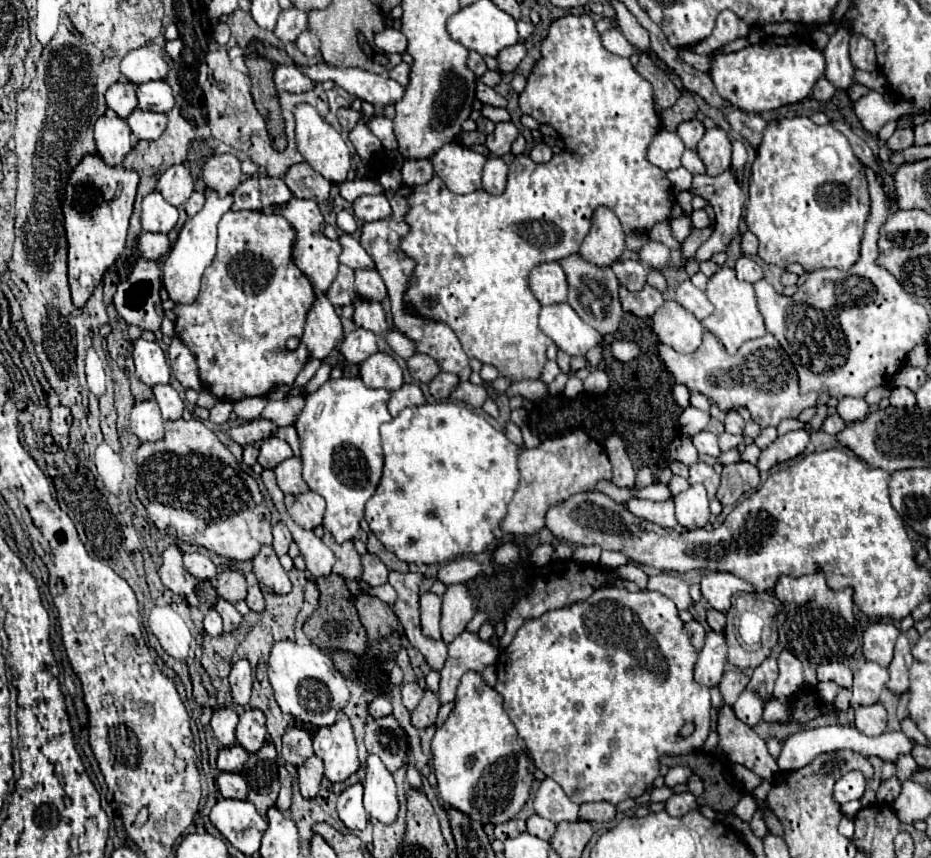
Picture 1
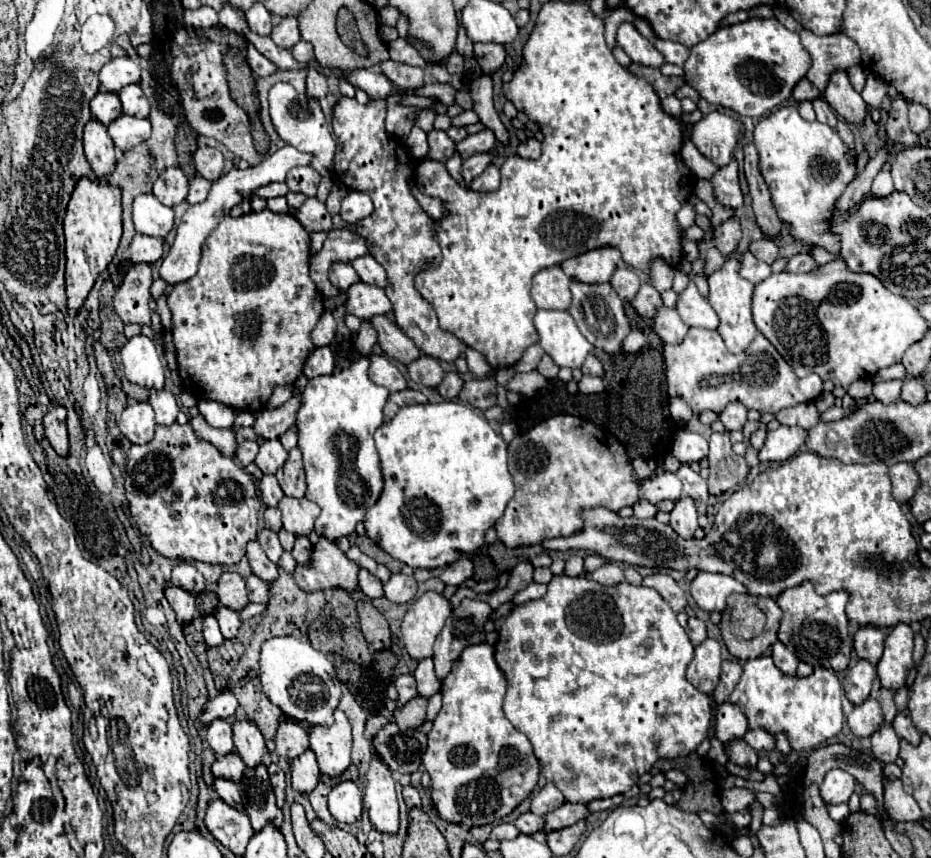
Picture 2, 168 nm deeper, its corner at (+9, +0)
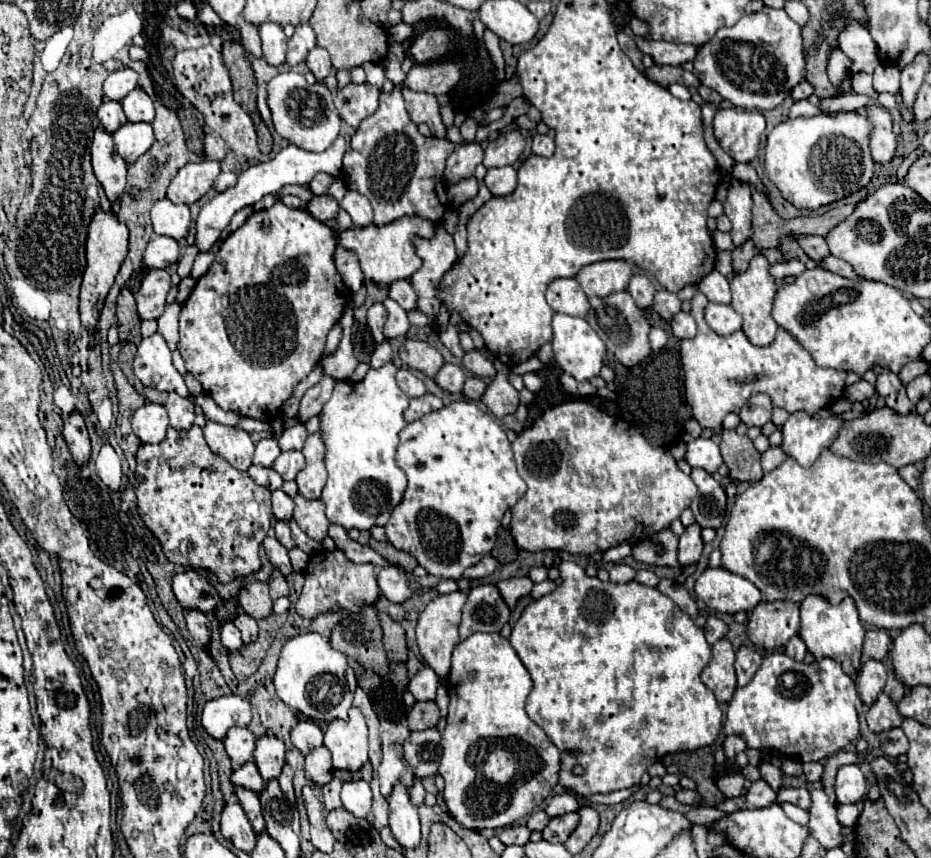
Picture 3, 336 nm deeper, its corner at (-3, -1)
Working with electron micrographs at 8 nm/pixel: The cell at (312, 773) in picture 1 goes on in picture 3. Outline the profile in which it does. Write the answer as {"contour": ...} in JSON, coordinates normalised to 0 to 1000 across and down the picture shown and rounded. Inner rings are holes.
{"contour":[[[348,868],[339,871],[339,875],[333,875],[329,880],[327,899],[329,899],[329,908],[333,908],[342,917],[354,913],[357,910],[357,901],[359,901],[354,875]]]}

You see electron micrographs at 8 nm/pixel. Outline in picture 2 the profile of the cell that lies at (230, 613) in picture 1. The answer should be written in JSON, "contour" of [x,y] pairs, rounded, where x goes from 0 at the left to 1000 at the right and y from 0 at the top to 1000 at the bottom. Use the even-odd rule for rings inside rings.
{"contour":[[[234,706],[232,711],[232,723],[236,727],[236,734],[241,739],[241,744],[251,744],[256,739],[256,732],[258,732],[258,720],[256,720],[256,713],[243,709],[243,706]]]}

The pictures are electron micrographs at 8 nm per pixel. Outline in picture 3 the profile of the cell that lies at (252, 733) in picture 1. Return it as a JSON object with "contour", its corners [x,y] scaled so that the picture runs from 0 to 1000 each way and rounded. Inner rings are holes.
{"contour":[[[286,854],[275,861],[275,875],[273,875],[273,887],[277,892],[277,899],[284,910],[296,908],[303,899],[303,892],[307,889],[305,885],[305,864],[296,861],[292,854]]]}

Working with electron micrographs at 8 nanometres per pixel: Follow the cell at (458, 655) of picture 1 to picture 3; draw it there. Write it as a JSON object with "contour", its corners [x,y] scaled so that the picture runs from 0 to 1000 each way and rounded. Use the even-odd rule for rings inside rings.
{"contour":[[[531,682],[507,684],[496,710],[494,747],[509,738],[537,738],[546,719],[548,710]]]}

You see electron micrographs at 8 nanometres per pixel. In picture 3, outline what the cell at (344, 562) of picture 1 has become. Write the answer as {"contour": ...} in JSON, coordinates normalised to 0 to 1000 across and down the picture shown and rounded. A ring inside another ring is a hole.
{"contour":[[[365,640],[359,642],[344,642],[333,649],[331,661],[327,663],[327,686],[318,703],[318,712],[324,719],[339,719],[342,714],[357,712],[357,710],[372,710],[372,712],[387,712],[389,705],[397,705],[406,700],[406,682],[404,682],[404,661],[397,656],[385,659],[378,656]]]}

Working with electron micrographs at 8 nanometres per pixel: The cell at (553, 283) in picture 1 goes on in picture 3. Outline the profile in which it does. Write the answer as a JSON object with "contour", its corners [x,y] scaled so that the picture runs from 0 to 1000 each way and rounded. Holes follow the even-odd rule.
{"contour":[[[595,325],[586,337],[586,351],[597,365],[629,369],[634,353],[619,325]]]}

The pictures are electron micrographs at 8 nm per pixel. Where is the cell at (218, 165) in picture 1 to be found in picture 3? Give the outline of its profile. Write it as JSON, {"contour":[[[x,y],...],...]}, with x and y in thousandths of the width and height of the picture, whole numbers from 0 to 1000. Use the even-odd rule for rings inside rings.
{"contour":[[[228,157],[219,160],[219,178],[223,185],[238,188],[243,183],[243,176],[245,176],[245,171],[236,160],[228,160]]]}

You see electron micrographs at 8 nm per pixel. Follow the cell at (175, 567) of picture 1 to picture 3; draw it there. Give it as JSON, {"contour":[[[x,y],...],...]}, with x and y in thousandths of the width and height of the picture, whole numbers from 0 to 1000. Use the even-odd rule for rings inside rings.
{"contour":[[[200,710],[198,712],[200,726],[202,726],[202,735],[208,742],[208,747],[221,756],[223,747],[226,747],[226,724],[221,719],[221,714],[213,712],[213,710]]]}

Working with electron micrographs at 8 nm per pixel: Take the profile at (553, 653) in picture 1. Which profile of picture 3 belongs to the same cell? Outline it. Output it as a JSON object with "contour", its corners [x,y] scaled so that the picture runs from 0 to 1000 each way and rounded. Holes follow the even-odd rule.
{"contour":[[[604,654],[602,659],[602,668],[604,668],[604,679],[586,696],[571,700],[561,719],[554,724],[554,728],[550,731],[550,740],[548,740],[548,749],[552,754],[552,759],[556,761],[559,770],[563,773],[563,777],[567,780],[574,801],[565,815],[565,831],[567,836],[584,850],[584,854],[591,859],[591,864],[602,873],[602,915],[614,920],[621,927],[636,927],[636,924],[657,924],[657,922],[666,922],[666,920],[675,920],[687,913],[690,903],[696,899],[696,894],[705,887],[709,887],[713,880],[718,878],[726,878],[726,875],[748,875],[752,871],[765,868],[776,850],[776,829],[773,822],[767,812],[767,808],[752,794],[752,782],[760,775],[763,766],[765,766],[765,754],[758,749],[756,745],[756,735],[752,731],[745,728],[745,724],[730,712],[730,707],[726,707],[726,703],[722,698],[718,698],[713,691],[709,691],[705,684],[696,684],[683,677],[664,682],[664,679],[649,679],[642,672],[632,672],[627,668],[627,663],[614,654]],[[617,892],[625,892],[627,901],[623,906],[614,903],[614,894]]]}

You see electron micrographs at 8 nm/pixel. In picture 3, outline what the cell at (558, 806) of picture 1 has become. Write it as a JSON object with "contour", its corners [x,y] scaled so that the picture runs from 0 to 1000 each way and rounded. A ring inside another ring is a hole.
{"contour":[[[604,924],[604,927],[595,927],[589,936],[589,941],[584,943],[591,952],[602,952],[606,948],[612,948],[612,945],[621,945],[623,938],[619,936],[619,931],[610,924]]]}

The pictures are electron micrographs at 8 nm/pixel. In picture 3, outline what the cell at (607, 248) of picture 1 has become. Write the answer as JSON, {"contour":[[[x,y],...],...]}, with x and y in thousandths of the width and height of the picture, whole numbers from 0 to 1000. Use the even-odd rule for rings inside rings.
{"contour":[[[655,302],[629,309],[621,316],[619,328],[627,337],[629,344],[649,346],[657,339],[670,339],[679,323],[681,309],[670,302]]]}

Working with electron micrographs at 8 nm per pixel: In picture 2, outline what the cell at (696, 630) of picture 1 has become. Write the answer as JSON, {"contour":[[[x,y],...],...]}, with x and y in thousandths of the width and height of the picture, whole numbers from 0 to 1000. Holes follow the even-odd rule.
{"contour":[[[739,720],[739,730],[737,730],[737,737],[739,737],[739,741],[741,741],[741,746],[743,746],[743,751],[745,753],[750,753],[752,748],[756,748],[758,746],[758,727],[754,725],[754,723],[750,723],[750,720]]]}

